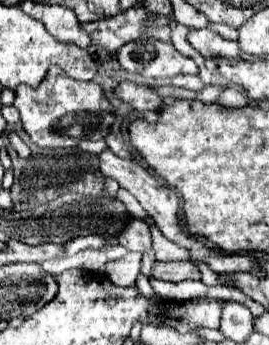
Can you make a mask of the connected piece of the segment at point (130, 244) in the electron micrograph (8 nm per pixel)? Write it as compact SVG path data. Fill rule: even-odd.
M131 219L131 225L127 225L125 233L119 233L117 241L119 241L119 245L123 245L129 251L145 253L151 249L151 231L143 221Z

